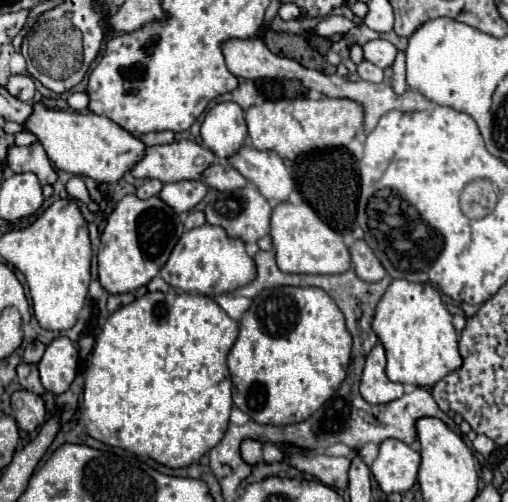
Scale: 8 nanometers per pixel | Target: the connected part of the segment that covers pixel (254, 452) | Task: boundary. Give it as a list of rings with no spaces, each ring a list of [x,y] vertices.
[[[244,440],[244,444],[242,444],[242,458],[244,458],[244,462],[248,462],[248,464],[260,464],[260,462],[264,462],[262,460],[262,444],[260,442],[256,442],[256,440]]]

